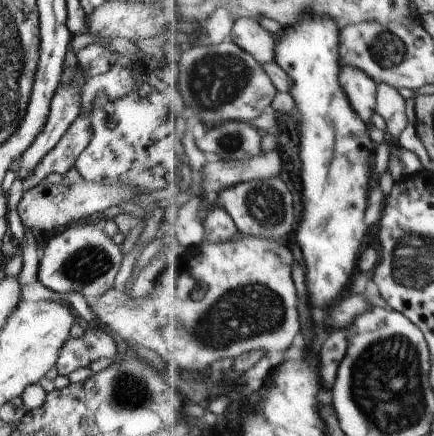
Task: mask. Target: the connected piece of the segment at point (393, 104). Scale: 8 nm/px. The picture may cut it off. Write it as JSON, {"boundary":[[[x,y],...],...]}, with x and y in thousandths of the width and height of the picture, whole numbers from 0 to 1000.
{"boundary":[[[871,195],[866,259],[885,273],[892,303],[903,314],[922,314],[940,287],[935,227],[899,195]]]}

